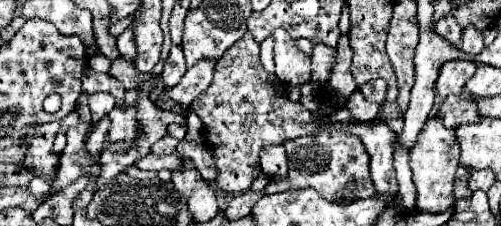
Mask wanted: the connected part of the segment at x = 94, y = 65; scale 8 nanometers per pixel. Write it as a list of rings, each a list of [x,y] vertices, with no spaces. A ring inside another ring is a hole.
[[[98,53],[98,55],[92,55],[90,57],[90,69],[94,69],[94,71],[100,71],[100,73],[108,73],[108,69],[110,69],[110,59],[106,59],[102,53]]]

